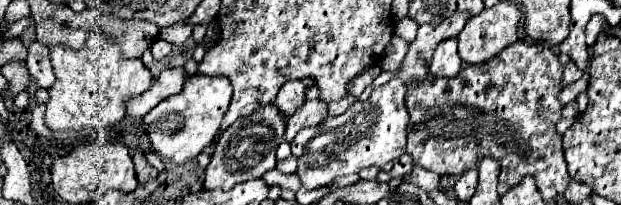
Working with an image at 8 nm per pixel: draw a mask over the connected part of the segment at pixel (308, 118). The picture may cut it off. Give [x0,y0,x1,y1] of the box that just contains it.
[284,100,328,142]

